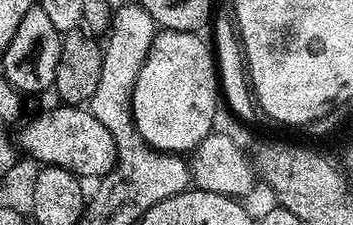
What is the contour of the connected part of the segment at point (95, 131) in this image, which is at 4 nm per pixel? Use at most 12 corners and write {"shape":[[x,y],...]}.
{"shape":[[57,106],[16,136],[27,157],[79,178],[114,169],[86,106]]}

